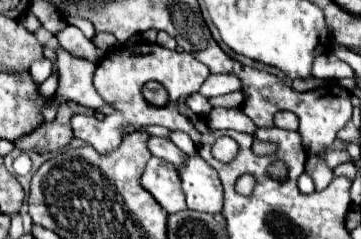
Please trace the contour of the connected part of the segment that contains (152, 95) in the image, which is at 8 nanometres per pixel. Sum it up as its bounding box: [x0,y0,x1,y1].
[144,82,168,106]

